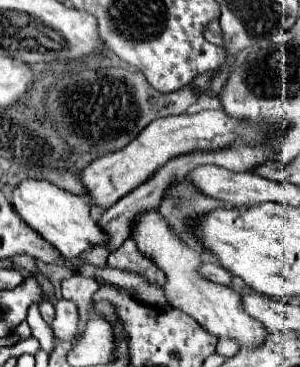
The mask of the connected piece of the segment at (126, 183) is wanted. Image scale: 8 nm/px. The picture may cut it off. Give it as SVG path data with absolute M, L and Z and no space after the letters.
M201 111L195 115L175 115L175 117L161 117L149 123L127 147L115 153L107 153L103 157L93 159L79 175L81 183L87 189L87 195L93 197L93 203L101 209L109 209L115 205L123 195L139 187L145 179L149 179L159 165L167 163L169 159L189 153L193 149L223 149L229 147L235 141L249 141L249 143L261 143L273 129L269 129L265 123L261 125L247 125L237 119L227 117L223 111Z

